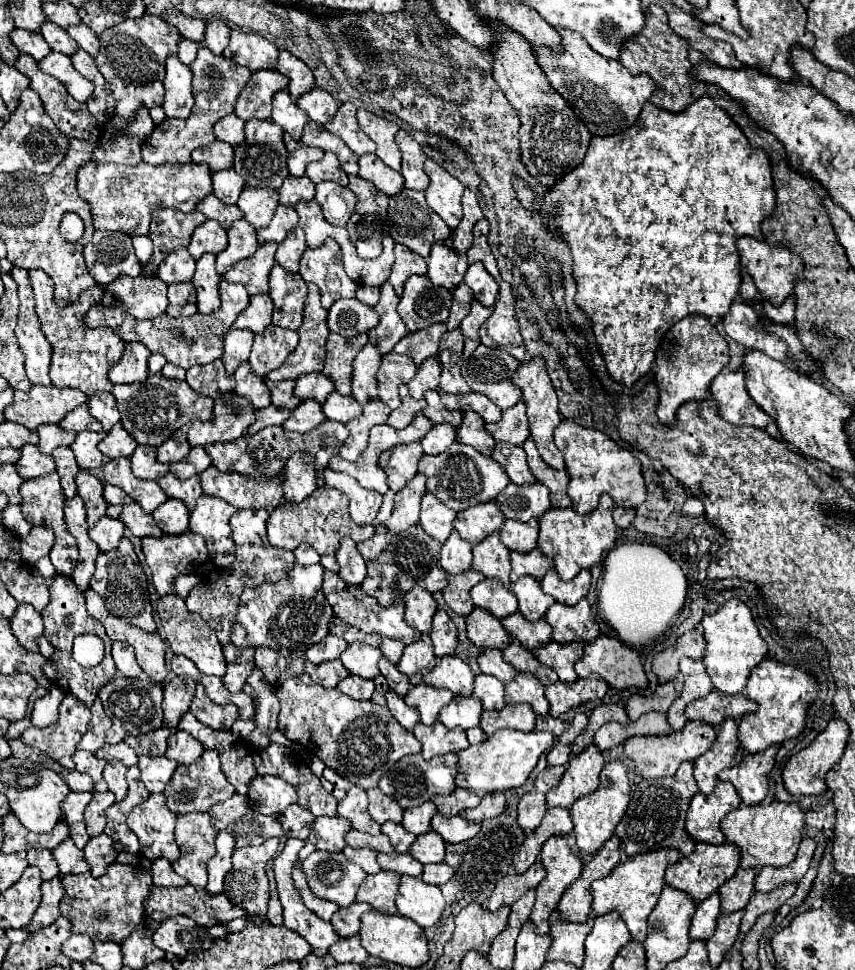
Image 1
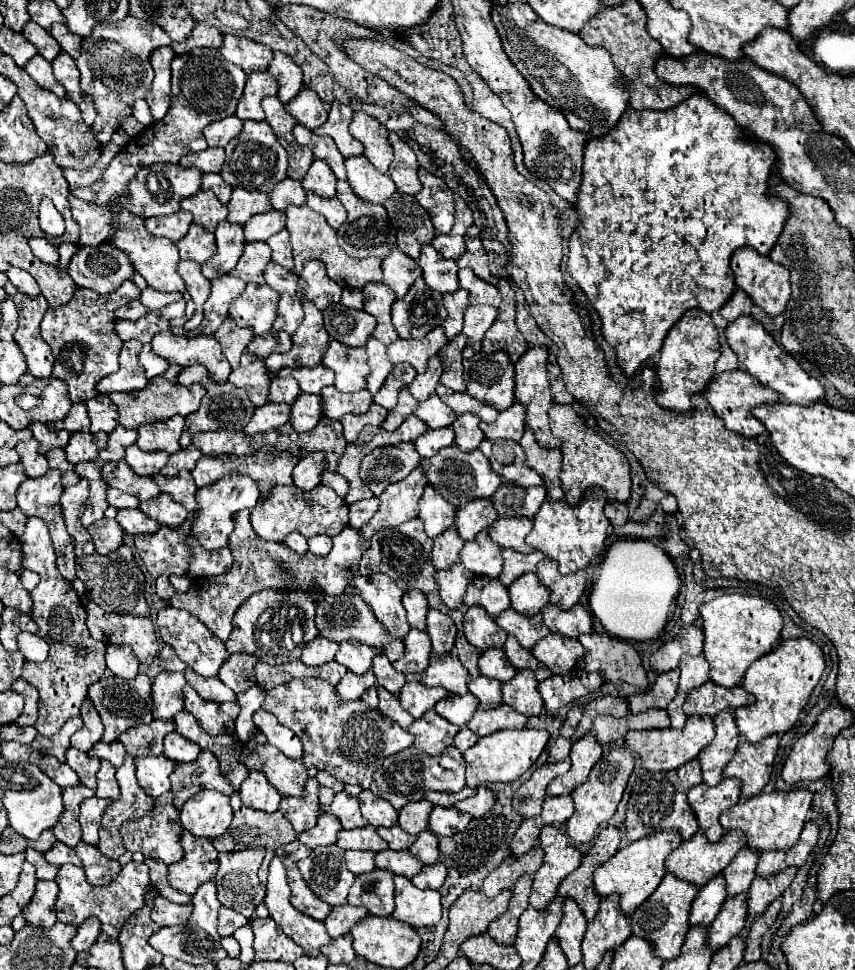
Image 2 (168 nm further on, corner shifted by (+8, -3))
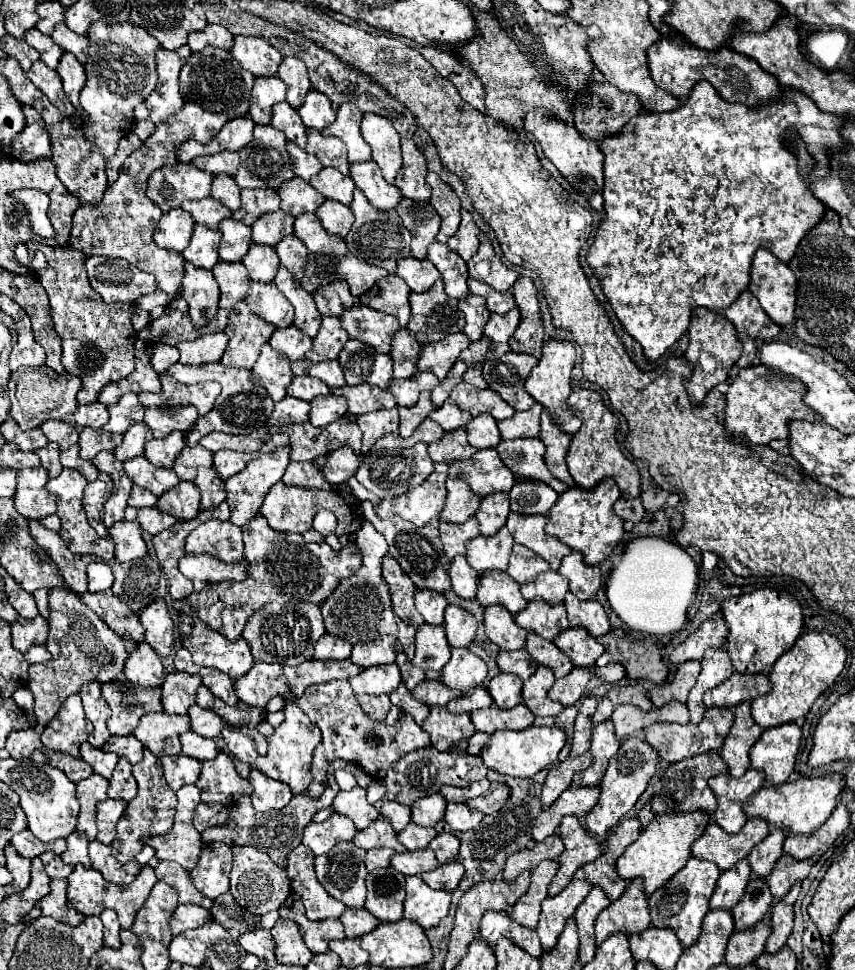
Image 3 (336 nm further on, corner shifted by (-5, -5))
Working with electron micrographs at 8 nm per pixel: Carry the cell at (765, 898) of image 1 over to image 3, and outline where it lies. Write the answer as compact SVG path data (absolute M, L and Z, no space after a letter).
M782 855L778 859L778 863L774 865L774 871L766 879L772 895L776 899L782 899L796 881L802 881L808 877L810 869L812 869L810 859L798 861L798 859L792 859L790 855Z

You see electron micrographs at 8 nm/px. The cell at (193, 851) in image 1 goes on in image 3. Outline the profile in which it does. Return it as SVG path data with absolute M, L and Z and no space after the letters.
M206 843L200 855L200 863L194 871L190 871L190 877L208 899L216 899L230 887L230 869L232 849L226 843Z

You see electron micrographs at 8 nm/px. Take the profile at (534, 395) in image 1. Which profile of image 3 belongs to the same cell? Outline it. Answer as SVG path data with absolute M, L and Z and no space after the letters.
M548 339L544 343L544 351L542 351L542 359L538 361L538 365L530 371L528 379L526 379L526 391L540 403L544 405L548 411L550 411L550 417L560 425L562 431L574 435L582 421L568 411L568 405L566 405L566 399L568 395L572 393L572 381L570 381L570 371L574 367L574 361L576 361L576 349L570 341L564 341L564 339Z

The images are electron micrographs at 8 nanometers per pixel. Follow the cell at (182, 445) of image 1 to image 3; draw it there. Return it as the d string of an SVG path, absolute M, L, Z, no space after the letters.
M192 405L178 407L148 407L144 413L144 423L152 429L156 439L164 439L172 431L190 431L198 411Z

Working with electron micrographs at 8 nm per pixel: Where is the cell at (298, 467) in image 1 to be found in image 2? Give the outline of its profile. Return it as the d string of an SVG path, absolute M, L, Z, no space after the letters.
M309 453L307 457L299 459L297 467L293 469L293 485L303 491L311 491L321 483L321 473L325 471L325 457L321 453Z

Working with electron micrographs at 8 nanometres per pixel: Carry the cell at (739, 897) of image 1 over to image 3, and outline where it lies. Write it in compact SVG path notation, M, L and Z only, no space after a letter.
M772 829L770 835L760 841L758 845L754 845L754 849L748 855L750 867L754 871L756 877L766 877L770 875L774 863L784 855L784 839L786 839L786 831L782 829Z

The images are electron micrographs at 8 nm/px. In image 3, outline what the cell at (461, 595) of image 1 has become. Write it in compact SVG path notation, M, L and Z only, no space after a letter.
M454 557L448 569L452 591L462 599L474 599L478 589L478 573L468 565L466 557Z

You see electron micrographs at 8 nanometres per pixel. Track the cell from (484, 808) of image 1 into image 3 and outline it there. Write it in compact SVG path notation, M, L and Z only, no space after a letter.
M492 783L484 795L470 799L466 805L490 815L490 813L498 811L508 801L508 797L510 797L510 789L504 783Z

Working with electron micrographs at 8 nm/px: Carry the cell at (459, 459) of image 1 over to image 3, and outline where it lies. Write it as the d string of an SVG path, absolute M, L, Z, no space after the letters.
M480 449L474 453L472 459L452 463L450 477L460 473L468 475L466 481L470 489L480 497L486 497L496 491L510 491L516 481L512 471L502 463L496 449Z

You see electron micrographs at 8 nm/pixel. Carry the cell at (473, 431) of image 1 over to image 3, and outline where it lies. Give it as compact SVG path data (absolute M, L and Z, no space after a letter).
M482 413L478 417L474 417L468 425L468 441L476 447L476 449L488 449L488 447L496 447L500 443L500 431L496 427L496 419L488 413Z

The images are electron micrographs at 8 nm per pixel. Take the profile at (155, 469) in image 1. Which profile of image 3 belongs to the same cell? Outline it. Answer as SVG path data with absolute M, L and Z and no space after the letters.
M174 431L170 433L166 439L152 439L146 443L146 457L150 459L150 463L154 463L156 467L172 467L176 455L186 447L184 443L184 433L182 431Z

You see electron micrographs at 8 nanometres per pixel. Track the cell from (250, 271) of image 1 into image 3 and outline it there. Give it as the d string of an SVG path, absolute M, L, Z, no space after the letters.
M252 243L248 255L244 257L242 263L248 269L248 275L252 281L268 283L274 279L278 265L280 265L280 259L278 259L274 247L262 247L262 245Z

